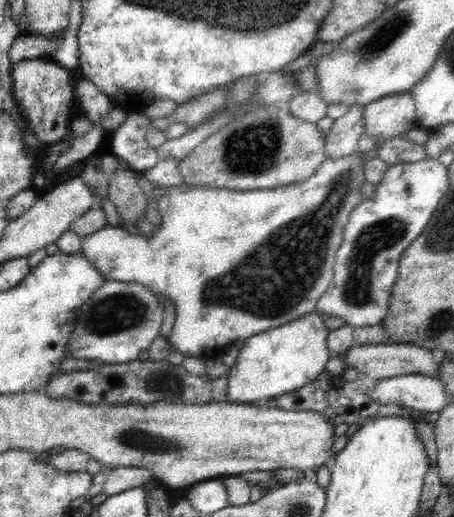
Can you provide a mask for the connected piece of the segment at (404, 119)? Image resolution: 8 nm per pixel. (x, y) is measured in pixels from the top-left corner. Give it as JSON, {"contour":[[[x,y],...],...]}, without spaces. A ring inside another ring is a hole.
{"contour":[[[413,91],[387,95],[364,107],[364,134],[384,141],[400,136],[416,127],[416,108]]]}

